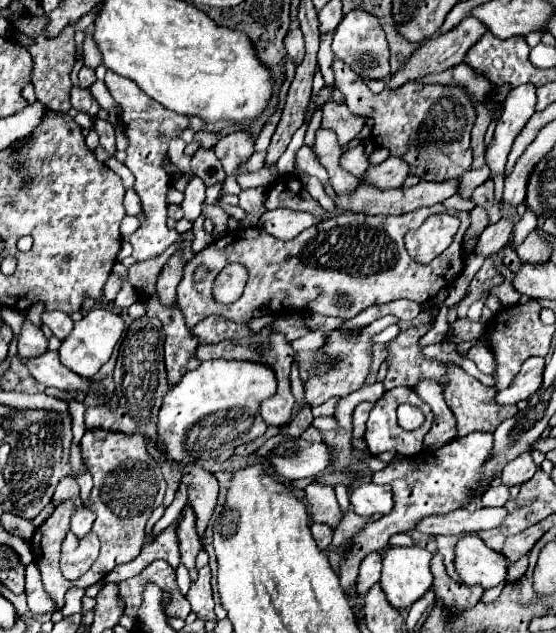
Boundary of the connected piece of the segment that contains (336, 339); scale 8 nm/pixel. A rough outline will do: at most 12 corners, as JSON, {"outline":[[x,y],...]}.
{"outline":[[385,316],[357,332],[329,332],[333,370],[311,376],[311,406],[359,390],[371,364],[371,338],[397,324]]}

